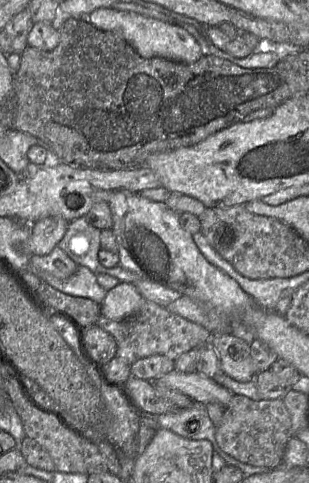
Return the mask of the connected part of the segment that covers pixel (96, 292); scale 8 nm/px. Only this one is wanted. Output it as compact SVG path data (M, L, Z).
M31 261L27 271L39 277L42 282L51 285L65 294L88 298L98 304L102 304L107 293L107 291L98 284L96 274L85 266L78 266L76 272L66 279L59 279L50 273L37 271L31 267Z

